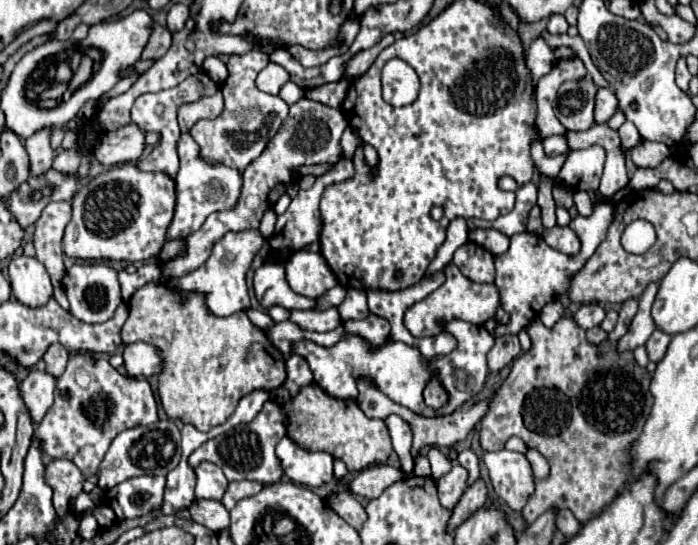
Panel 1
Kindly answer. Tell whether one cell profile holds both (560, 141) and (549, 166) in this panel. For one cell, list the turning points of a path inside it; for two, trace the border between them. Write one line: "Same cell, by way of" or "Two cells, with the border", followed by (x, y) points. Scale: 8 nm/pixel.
Two cells, with the border (541, 139), (541, 143), (543, 144), (543, 149), (546, 153), (546, 156), (554, 157), (563, 153), (567, 153)

